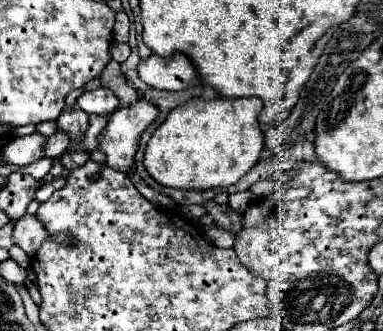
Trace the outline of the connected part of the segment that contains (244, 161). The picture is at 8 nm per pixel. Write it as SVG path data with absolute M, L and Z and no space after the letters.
M216 97L208 103L200 99L188 101L170 111L166 121L154 131L144 153L146 171L156 183L172 189L206 191L234 185L256 165L264 147L264 133L258 125L260 109L262 101L256 97Z

